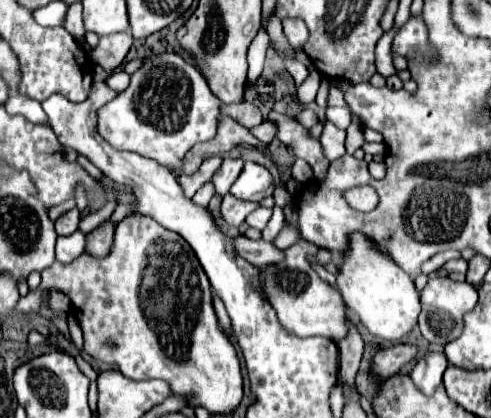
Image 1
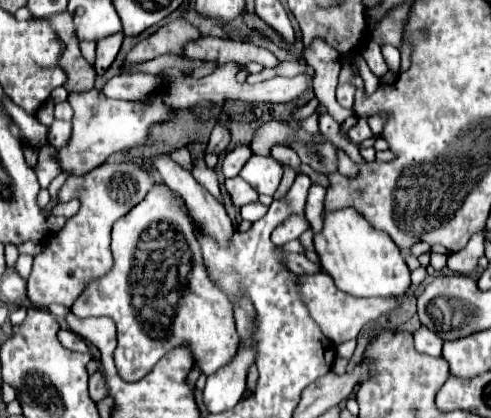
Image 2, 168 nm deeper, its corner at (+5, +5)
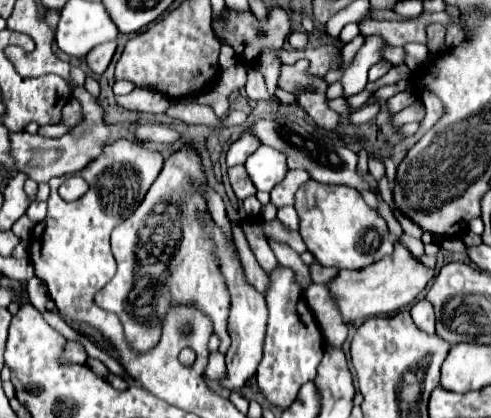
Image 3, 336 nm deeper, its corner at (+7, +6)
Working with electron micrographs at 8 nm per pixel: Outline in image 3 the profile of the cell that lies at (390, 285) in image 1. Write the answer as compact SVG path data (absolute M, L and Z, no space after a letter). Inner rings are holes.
M307 180L297 190L295 210L301 218L299 234L307 250L323 266L361 270L369 264L375 264L383 256L393 254L393 238L387 230L385 220L363 202L355 188Z

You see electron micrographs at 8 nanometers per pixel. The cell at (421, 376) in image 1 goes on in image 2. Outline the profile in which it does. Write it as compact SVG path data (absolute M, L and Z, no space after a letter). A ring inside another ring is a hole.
M421 325L413 335L415 335L415 347L421 353L427 353L427 355L433 355L433 357L439 357L441 355L443 339L435 331L431 331L425 325Z

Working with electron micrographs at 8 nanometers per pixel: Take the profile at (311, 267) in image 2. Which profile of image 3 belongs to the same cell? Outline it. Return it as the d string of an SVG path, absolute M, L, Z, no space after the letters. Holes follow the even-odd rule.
M313 262L309 266L309 274L311 274L311 280L315 284L325 284L325 282L329 282L337 274L337 268L325 268L319 262Z

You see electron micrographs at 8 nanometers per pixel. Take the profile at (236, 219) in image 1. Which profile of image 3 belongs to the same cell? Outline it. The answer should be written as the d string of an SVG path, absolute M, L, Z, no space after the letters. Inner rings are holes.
M233 166L233 168L229 168L229 182L231 182L233 192L235 192L235 196L237 196L239 200L245 200L247 196L255 196L255 192L257 192L243 166Z

